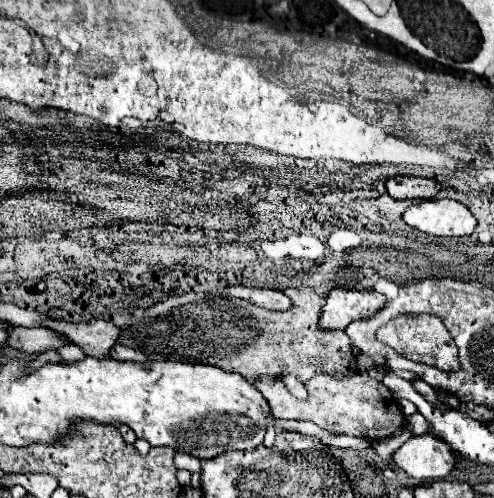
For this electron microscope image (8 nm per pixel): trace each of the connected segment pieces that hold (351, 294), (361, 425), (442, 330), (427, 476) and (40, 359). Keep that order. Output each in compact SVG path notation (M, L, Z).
M334 288L326 294L326 304L320 310L320 328L346 330L354 320L370 318L386 304L386 296L376 290L344 290Z
M366 370L348 376L344 380L328 374L314 374L306 382L308 400L300 402L292 394L288 394L286 386L276 376L260 376L256 378L256 388L264 394L268 404L272 406L274 418L286 420L310 420L320 428L348 434L348 436L362 436L368 440L388 438L396 430L404 428L404 414L398 408L392 392L378 380L372 380Z
M432 314L398 316L394 322L388 322L380 328L376 332L376 338L380 342L388 344L390 348L394 348L400 356L404 356L408 360L414 360L414 362L422 362L422 364L428 364L428 366L438 366L444 372L454 372L460 366L458 350L456 350L456 344L452 340L450 332L440 322L440 318L436 318Z
M432 434L412 436L394 454L394 462L408 476L412 476L420 482L442 480L454 468L454 464L458 460L460 460L460 456L456 452L452 452L446 446L446 442Z
M56 350L42 352L42 354L38 354L38 356L30 362L30 366L26 368L26 372L36 370L36 368L40 368L40 366L44 366L44 364L62 364L62 358L60 358L60 354L58 354Z

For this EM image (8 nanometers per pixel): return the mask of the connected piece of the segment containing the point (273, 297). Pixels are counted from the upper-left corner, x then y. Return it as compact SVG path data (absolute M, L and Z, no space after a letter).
M228 286L228 296L248 300L260 308L266 310L288 310L292 306L290 298L284 296L280 290L268 290L268 288L246 288L246 286Z

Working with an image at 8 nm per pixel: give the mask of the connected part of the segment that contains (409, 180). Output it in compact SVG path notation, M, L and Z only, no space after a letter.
M394 176L394 178L386 180L386 190L396 200L408 200L408 198L432 200L432 198L436 198L440 184L436 180L428 180L428 178Z

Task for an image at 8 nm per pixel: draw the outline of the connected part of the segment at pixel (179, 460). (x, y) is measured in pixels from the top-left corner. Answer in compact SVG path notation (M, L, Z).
M176 454L176 468L186 468L190 472L200 472L200 460L190 456L190 454Z

